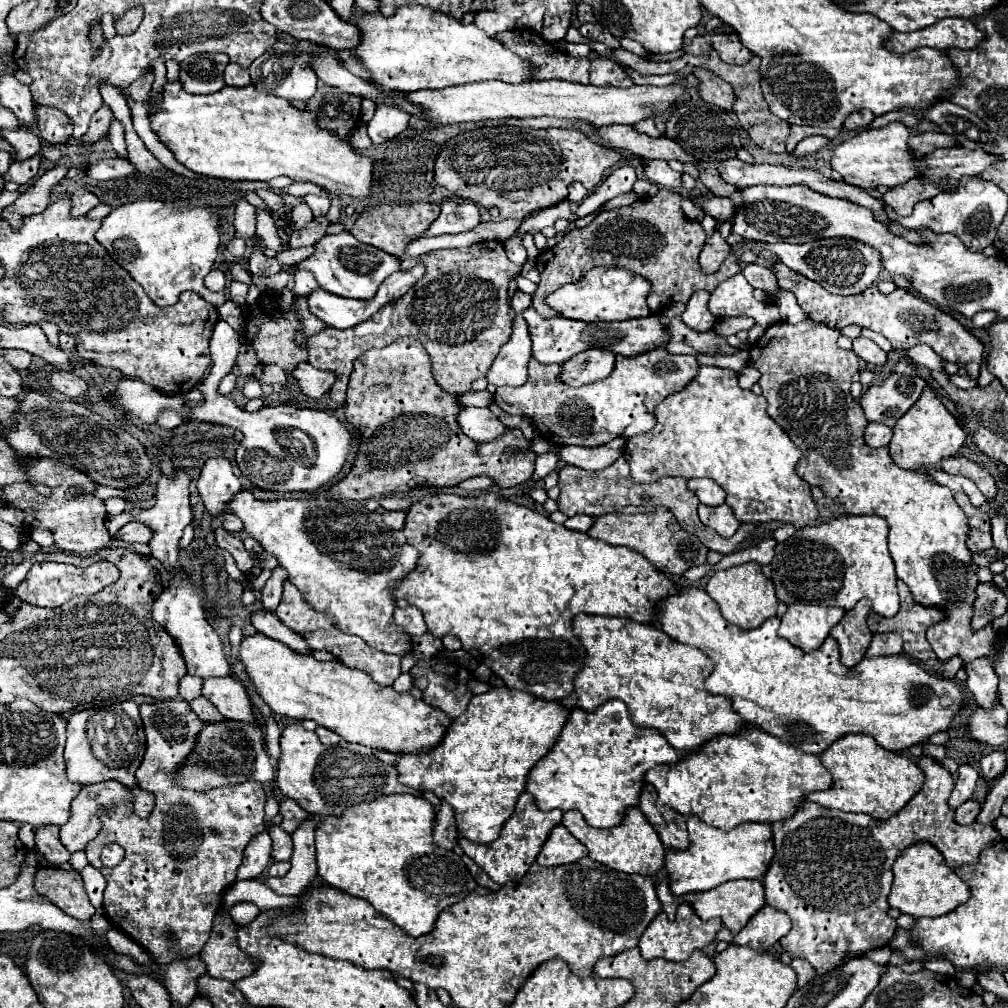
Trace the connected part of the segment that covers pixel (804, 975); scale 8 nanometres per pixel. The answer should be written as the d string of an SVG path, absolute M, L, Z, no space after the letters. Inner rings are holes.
M794 958L792 960L792 968L798 974L798 986L804 986L808 980L814 978L814 968L808 964L808 960L804 958Z

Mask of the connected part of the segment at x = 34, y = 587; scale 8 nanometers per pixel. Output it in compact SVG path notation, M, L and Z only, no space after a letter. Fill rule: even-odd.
M44 562L44 564L34 564L32 570L28 572L26 580L22 584L18 584L18 588L10 590L10 588L2 586L2 590L4 590L4 594L14 594L22 602L28 602L28 604L34 604L34 606L58 608L64 602L68 602L70 598L74 598L74 596L96 594L96 592L104 590L106 586L116 582L116 576L118 576L116 566L108 564L108 562L96 562L96 564L88 566L88 568L76 568L76 566L70 566L70 564Z

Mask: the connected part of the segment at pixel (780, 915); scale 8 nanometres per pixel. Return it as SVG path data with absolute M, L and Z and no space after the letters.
M766 904L738 932L734 944L750 946L754 950L770 950L790 930L790 926L792 922L786 912L780 912Z

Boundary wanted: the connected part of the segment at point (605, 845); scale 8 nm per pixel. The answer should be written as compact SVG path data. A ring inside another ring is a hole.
M630 808L626 818L622 820L620 826L616 828L606 828L606 830L598 830L586 824L586 820L580 816L580 812L572 810L564 814L564 822L562 822L568 832L578 838L586 848L588 848L588 856L612 870L618 872L626 872L626 874L642 874L642 876L654 876L662 866L664 866L664 856L666 856L666 848L660 842L660 838L656 836L656 830L652 828L652 824L646 820L646 816L638 810L638 808Z

